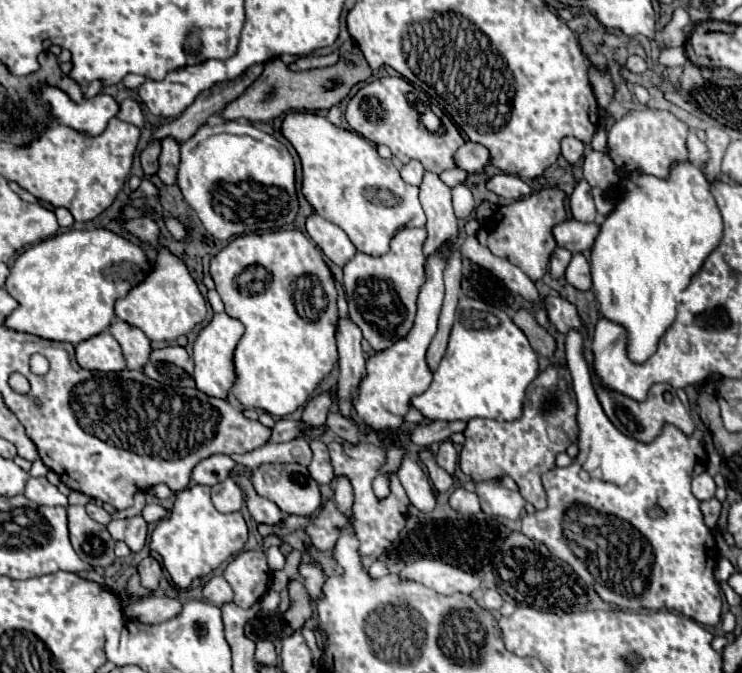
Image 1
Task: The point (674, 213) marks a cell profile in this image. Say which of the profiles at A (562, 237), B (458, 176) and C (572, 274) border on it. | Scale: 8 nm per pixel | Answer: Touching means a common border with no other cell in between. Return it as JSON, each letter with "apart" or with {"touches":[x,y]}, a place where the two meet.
{"A":{"touches":[596,237]},"B":"apart","C":{"touches":[590,272]}}

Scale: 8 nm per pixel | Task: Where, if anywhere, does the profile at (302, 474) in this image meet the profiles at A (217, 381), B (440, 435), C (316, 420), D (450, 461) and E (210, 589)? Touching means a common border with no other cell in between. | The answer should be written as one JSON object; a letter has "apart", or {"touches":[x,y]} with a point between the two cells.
{"A":"apart","B":"apart","C":"apart","D":"apart","E":"apart"}

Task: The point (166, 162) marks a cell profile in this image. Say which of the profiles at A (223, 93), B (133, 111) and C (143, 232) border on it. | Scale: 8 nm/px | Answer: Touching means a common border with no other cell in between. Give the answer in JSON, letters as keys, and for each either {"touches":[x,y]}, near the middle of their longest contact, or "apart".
{"A":{"touches":[171,139]},"B":"apart","C":"apart"}

